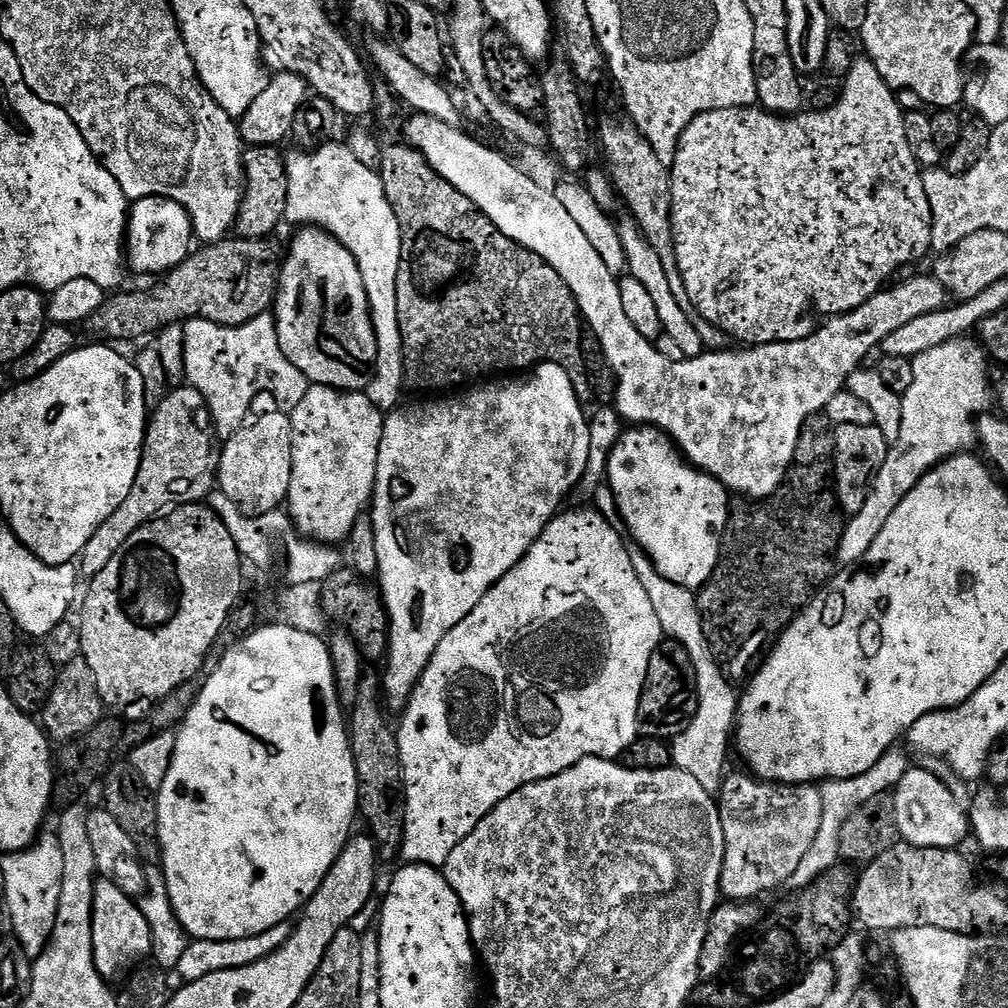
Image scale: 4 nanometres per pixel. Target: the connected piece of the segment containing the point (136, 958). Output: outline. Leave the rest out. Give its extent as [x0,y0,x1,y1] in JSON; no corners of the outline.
[92,879,152,982]

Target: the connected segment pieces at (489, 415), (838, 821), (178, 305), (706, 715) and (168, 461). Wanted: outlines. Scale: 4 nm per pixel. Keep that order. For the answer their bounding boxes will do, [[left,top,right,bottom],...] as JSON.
[[370,366,590,709],[787,746,910,890],[86,238,282,342],[623,536,738,794],[78,386,220,578]]

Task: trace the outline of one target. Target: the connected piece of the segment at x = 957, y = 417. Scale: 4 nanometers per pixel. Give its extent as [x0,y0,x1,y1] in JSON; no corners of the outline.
[836,338,994,566]

